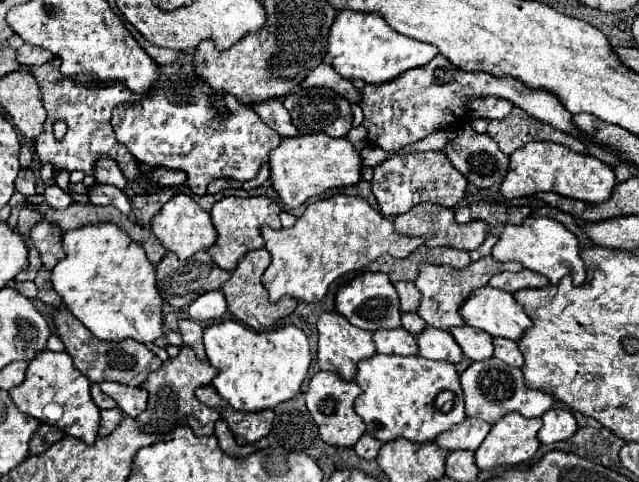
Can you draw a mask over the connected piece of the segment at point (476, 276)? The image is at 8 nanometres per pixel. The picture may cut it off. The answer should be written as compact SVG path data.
M484 256L478 262L472 262L468 268L464 270L456 270L452 266L434 266L434 264L422 264L420 266L420 274L416 278L416 288L422 294L422 304L418 308L418 316L422 316L426 320L426 324L434 326L434 328L442 328L442 330L450 330L454 326L462 326L464 318L460 316L460 306L468 300L468 296L486 286L488 280L498 274L498 272L520 272L524 270L524 266L520 262L498 262L492 256Z

